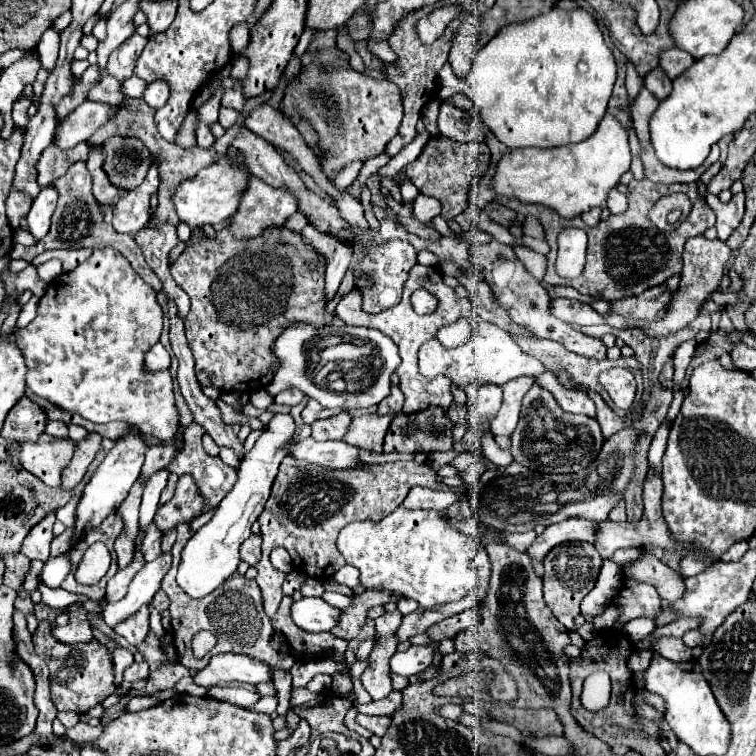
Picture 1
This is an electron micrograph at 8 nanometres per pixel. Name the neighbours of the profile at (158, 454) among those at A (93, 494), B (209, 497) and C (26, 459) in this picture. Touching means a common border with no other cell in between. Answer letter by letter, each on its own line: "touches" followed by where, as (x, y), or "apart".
A: touches (143, 461)
B: touches (174, 456)
C: apart

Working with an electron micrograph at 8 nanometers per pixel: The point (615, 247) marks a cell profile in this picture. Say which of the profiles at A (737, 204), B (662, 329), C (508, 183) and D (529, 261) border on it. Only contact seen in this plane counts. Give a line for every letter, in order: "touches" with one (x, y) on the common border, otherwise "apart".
A: touches (713, 210)
B: touches (683, 251)
C: touches (560, 215)
D: touches (545, 268)

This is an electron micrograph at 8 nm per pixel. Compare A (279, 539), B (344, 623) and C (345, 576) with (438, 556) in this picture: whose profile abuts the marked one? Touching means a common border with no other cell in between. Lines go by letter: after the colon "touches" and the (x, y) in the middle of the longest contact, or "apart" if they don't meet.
A: touches (351, 523)
B: touches (386, 589)
C: touches (357, 570)

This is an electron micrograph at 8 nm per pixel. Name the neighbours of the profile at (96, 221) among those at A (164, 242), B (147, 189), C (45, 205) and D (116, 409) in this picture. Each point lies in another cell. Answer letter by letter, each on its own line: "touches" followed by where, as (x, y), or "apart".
A: touches (148, 264)
B: touches (119, 231)
C: touches (52, 214)
D: touches (129, 265)

